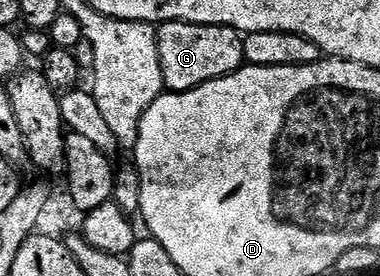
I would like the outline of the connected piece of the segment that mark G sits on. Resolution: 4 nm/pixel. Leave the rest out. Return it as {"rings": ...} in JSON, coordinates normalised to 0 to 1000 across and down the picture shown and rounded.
{"rings":[[[495,76],[426,80],[413,105],[413,185],[432,312],[447,333],[484,337],[621,264],[645,232],[639,138],[642,123],[589,91],[521,91]]]}

